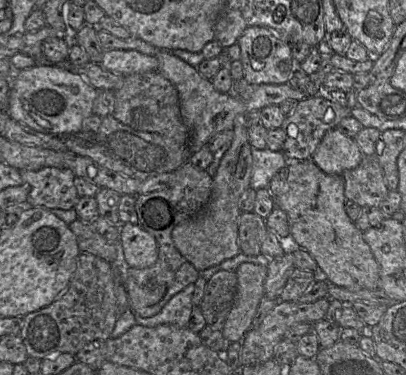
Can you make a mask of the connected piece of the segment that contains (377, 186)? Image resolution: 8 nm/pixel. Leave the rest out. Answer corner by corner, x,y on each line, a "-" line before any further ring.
378,155
363,156
359,165
341,174
346,200
363,207
379,207
388,195

